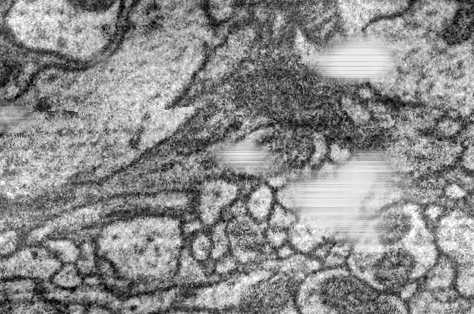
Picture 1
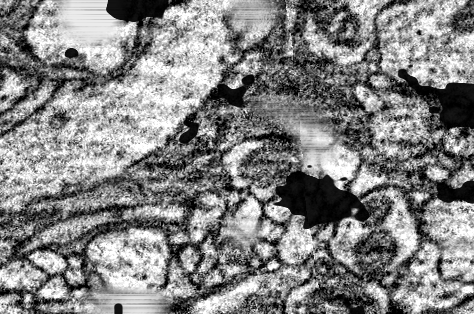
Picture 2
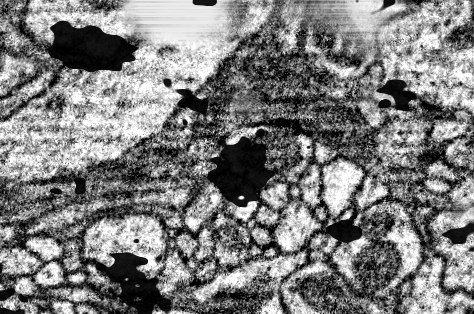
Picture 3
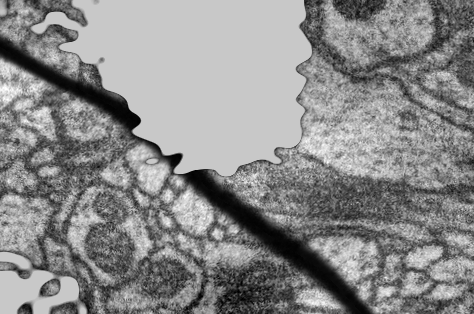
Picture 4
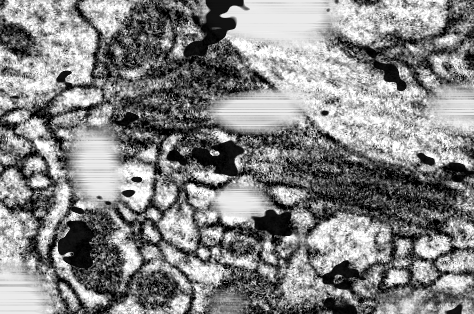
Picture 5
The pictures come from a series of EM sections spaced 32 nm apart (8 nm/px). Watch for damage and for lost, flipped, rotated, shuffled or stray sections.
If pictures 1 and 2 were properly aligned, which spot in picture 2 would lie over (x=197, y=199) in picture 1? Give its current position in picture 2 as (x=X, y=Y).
(x=185, y=212)

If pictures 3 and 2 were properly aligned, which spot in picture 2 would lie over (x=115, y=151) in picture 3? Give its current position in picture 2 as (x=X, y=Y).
(x=118, y=165)

